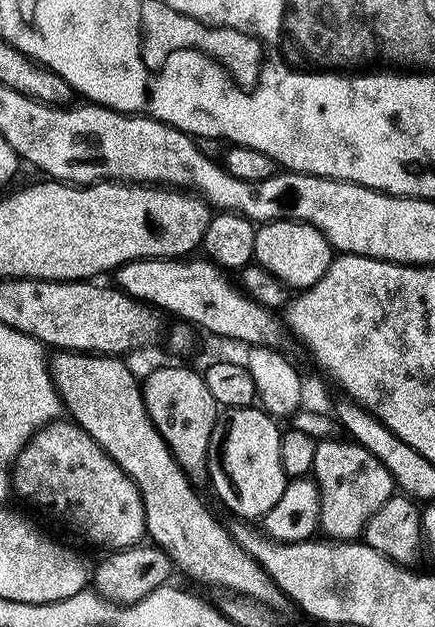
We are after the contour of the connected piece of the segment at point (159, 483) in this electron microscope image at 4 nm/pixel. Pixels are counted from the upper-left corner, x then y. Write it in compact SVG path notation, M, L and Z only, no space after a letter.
M55 350L48 359L50 379L54 383L54 388L58 390L58 397L62 401L65 414L78 426L83 427L102 446L106 456L138 486L144 505L146 535L149 542L166 553L178 571L182 570L188 578L195 579L198 583L207 583L210 587L223 587L221 589L223 592L241 595L245 599L263 603L270 609L277 608L277 603L283 602L284 599L282 592L265 571L234 542L231 532L220 527L219 521L210 515L202 504L194 492L195 484L176 462L170 447L154 428L154 423L146 411L140 379L130 372L126 361L125 358L113 355Z

